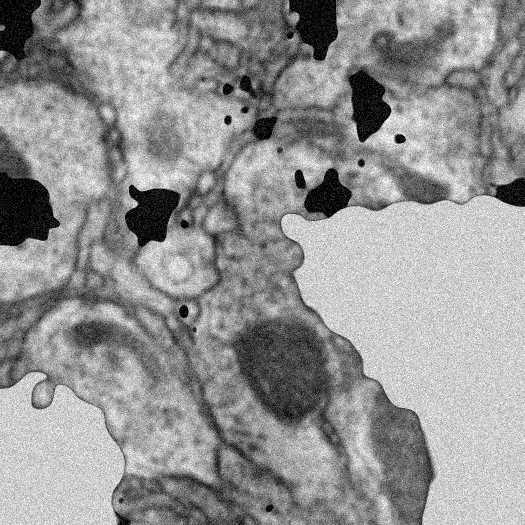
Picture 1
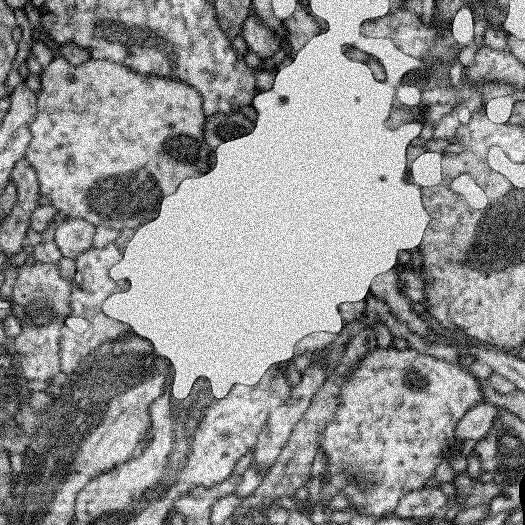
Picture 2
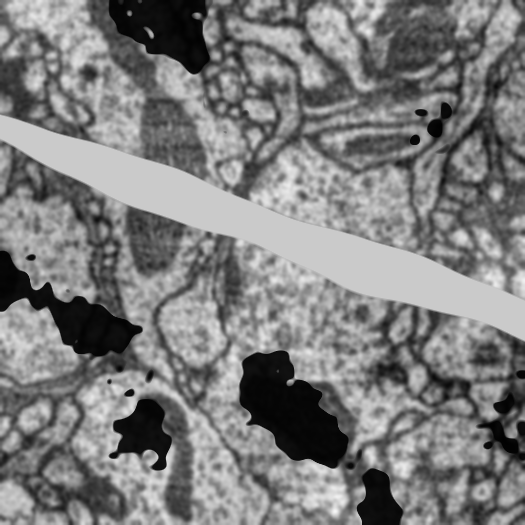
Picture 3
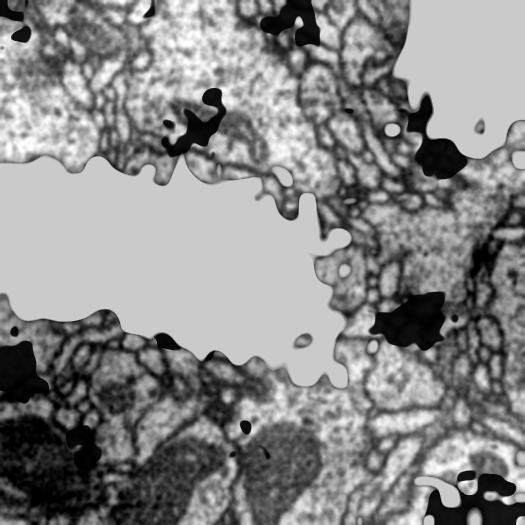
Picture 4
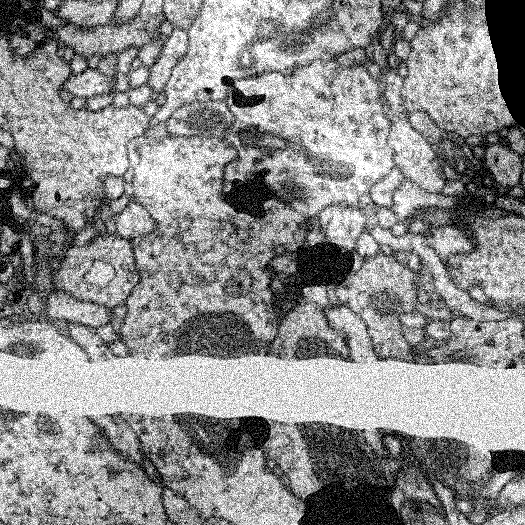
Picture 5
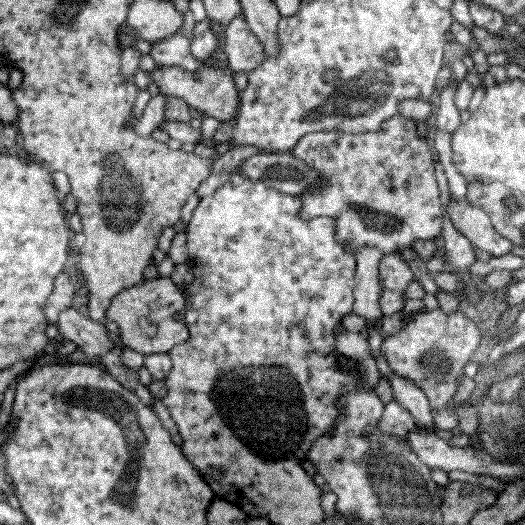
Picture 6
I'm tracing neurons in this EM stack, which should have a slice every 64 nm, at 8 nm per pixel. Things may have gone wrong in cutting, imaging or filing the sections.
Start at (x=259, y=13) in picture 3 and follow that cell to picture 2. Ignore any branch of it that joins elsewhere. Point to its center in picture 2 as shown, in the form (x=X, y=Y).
(x=304, y=34)

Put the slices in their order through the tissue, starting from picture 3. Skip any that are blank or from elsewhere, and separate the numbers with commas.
3, 6, 1, 5, 4, 2

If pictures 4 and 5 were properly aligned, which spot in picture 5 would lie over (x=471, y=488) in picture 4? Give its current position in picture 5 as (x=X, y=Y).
(x=23, y=432)

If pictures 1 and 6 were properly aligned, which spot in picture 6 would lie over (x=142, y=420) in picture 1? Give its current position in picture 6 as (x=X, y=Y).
(x=127, y=480)

